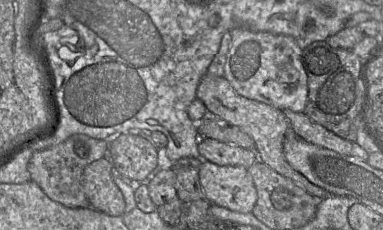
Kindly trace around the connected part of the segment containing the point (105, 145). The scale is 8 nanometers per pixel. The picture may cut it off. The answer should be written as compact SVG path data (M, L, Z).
M73 134L65 141L33 153L28 171L30 181L36 183L53 201L68 208L91 208L82 188L82 174L87 165L108 157L109 143L85 134Z

